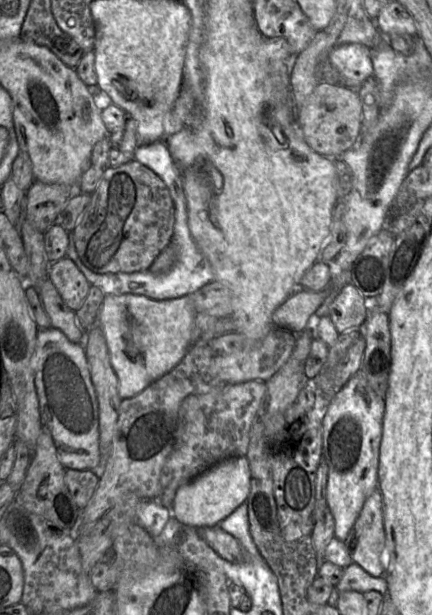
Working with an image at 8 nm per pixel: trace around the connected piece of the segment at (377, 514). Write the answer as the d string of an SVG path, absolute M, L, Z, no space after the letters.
M378 490L366 499L345 543L353 563L373 577L384 576L386 535L383 499Z

